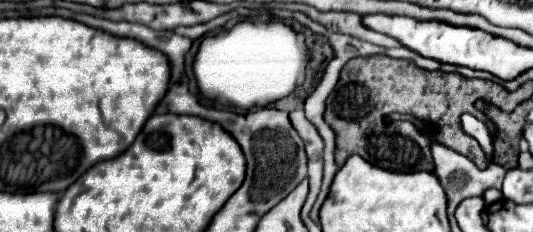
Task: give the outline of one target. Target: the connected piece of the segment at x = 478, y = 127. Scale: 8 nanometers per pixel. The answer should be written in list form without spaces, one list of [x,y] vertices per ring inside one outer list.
[[[465,113],[461,116],[461,124],[463,130],[474,137],[480,146],[483,146],[485,154],[491,156],[491,136],[486,125],[469,113]]]

